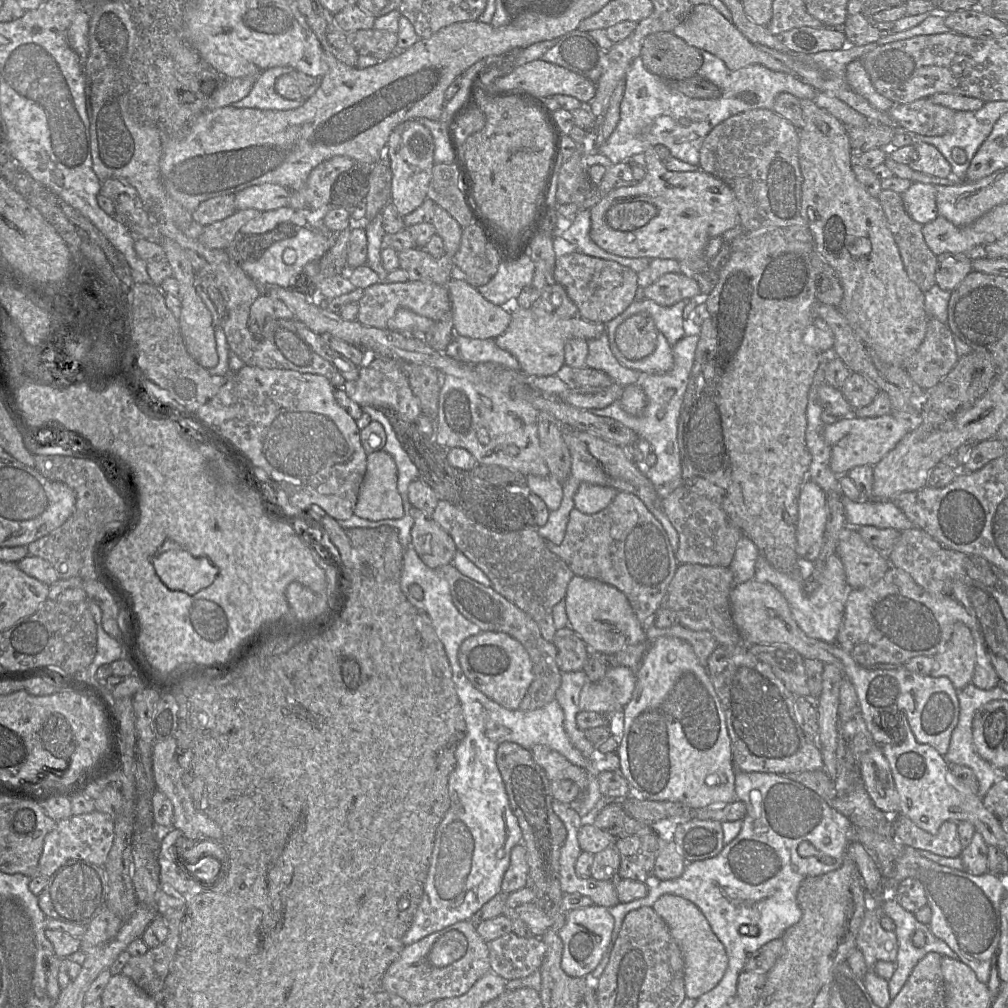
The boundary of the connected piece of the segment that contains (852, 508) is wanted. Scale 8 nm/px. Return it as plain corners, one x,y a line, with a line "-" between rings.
842,495
842,503
849,526
871,525
878,528
893,528
898,531
914,528
913,523
893,501
870,498
852,501

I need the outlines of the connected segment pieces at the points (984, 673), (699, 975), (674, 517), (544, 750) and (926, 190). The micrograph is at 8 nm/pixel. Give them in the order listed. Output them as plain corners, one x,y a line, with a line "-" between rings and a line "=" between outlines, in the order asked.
891,566
880,580
868,587
850,590
836,643
864,668
878,663
905,664
917,656
937,655
950,641
958,622
970,629
975,642
972,684
983,690
998,687
1000,679
984,652
976,623
966,609
952,596
927,592
897,567
=
664,894
652,907
665,921
671,936
681,950
684,960
685,995
698,999
716,987
723,978
728,967
725,947
713,933
704,914
690,900
674,894
=
681,485
661,499
661,505
679,535
679,547
676,552
679,564
698,563
729,567
743,533
732,524
718,502
=
535,745
530,750
534,761
545,771
549,781
568,779
576,783
580,794
588,787
589,772
572,764
560,753
544,745
=
914,182
900,195
907,214
915,222
924,226
939,216
934,185

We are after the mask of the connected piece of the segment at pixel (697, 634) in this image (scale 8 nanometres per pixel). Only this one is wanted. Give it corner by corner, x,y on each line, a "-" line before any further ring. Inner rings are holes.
654,623
652,626
646,627
647,643
651,643
653,640
661,636
676,637
688,642
692,646
700,664
706,668
710,654
718,645
710,632
704,630
691,630
679,623
668,628
658,628

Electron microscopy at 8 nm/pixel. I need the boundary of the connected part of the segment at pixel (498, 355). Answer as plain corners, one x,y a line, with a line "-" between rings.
456,335
451,341
453,356
470,365
495,363
514,371
520,371
518,360
509,352
500,349
495,339
473,339

